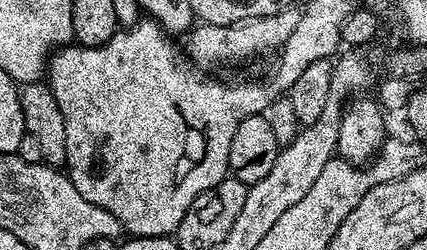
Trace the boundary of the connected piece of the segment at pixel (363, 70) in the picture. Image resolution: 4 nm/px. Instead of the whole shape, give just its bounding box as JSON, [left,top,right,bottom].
[259,51,370,185]

